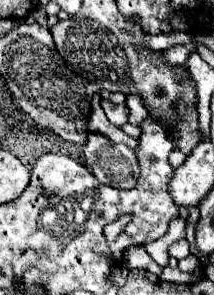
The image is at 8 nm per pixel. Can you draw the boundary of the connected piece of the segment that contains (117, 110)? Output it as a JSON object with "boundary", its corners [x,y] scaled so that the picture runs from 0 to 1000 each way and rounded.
{"boundary":[[[477,342],[477,369],[505,397],[514,417],[533,417],[542,431],[570,431],[589,410],[598,410],[598,363],[589,356],[542,356],[523,342]]]}

